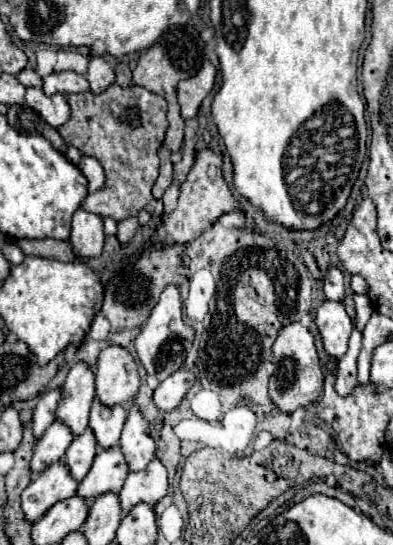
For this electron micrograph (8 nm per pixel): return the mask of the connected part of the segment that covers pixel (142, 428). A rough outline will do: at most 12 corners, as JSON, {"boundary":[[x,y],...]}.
{"boundary":[[135,404],[125,420],[121,450],[131,472],[155,456],[149,424]]}

